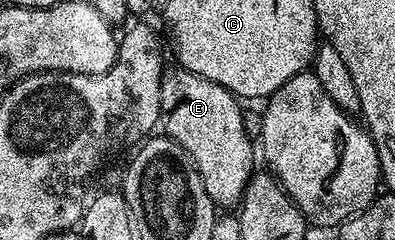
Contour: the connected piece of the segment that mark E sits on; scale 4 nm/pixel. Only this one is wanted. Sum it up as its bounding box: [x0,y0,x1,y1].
[159,68,257,208]

